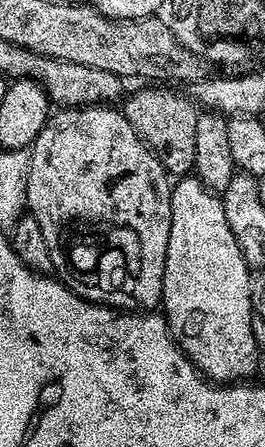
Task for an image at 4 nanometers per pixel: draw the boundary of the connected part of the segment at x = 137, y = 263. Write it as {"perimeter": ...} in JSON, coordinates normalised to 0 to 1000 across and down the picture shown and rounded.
{"perimeter":[[[336,233],[294,242],[249,242],[185,257],[177,277],[143,300],[143,309],[113,324],[113,398],[98,416],[106,436],[102,472],[143,488],[143,506],[158,506],[158,523],[174,532],[174,550],[189,550],[189,577],[208,615],[230,635],[249,638],[279,658],[294,658],[340,680],[404,680],[442,694],[513,694],[558,702],[608,687],[619,669],[619,606],[626,604],[626,550],[642,541],[642,443],[649,412],[611,362],[562,336],[540,309],[513,298],[506,282],[472,264],[464,248],[438,237]]]}

